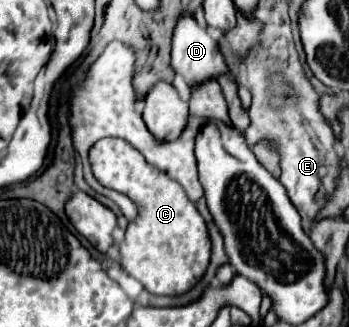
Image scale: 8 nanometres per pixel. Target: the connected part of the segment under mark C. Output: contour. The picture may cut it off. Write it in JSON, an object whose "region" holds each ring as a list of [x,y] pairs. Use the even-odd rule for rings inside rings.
{"region":[[[123,139],[97,141],[89,151],[89,159],[93,175],[101,185],[121,191],[141,205],[137,219],[127,225],[125,241],[119,245],[123,269],[151,293],[179,295],[189,291],[207,269],[211,241],[203,217],[187,199],[181,185],[147,165],[143,155]]]}

